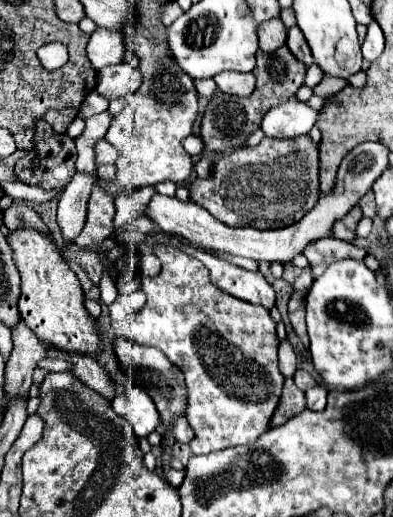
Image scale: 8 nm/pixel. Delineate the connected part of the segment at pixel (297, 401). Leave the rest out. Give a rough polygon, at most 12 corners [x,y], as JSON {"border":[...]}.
{"border":[[285,379],[271,427],[299,415],[307,403],[293,379]]}

